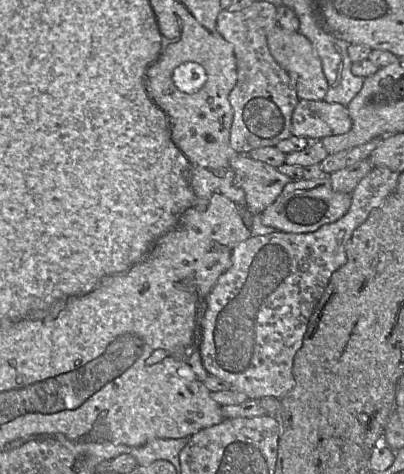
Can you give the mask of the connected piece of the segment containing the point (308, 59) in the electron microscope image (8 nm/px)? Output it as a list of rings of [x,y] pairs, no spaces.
[[[275,25],[268,35],[268,46],[273,58],[289,74],[299,99],[324,100],[328,90],[327,79],[319,56],[304,35],[298,31],[290,32]]]

